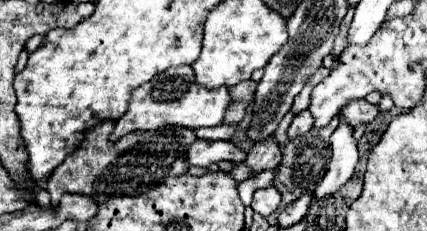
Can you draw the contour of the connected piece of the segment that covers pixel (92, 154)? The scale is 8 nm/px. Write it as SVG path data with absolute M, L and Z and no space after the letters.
M102 120L82 140L80 148L76 148L72 154L64 158L64 162L52 172L48 178L48 192L52 196L52 206L58 204L58 192L70 192L70 194L86 194L94 198L96 202L104 202L108 196L134 196L144 194L152 188L156 188L164 178L168 176L180 176L186 174L190 164L184 164L184 152L188 152L188 144L196 142L196 134L192 128L170 128L170 130L156 130L156 132L132 132L128 136L122 136L120 140L112 142L110 134L114 132L116 122L114 120Z

